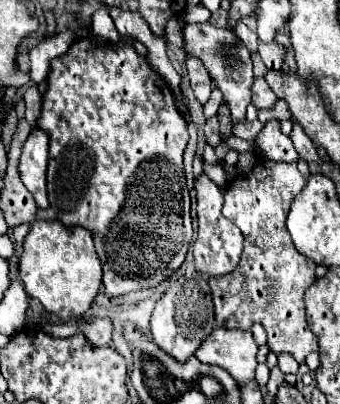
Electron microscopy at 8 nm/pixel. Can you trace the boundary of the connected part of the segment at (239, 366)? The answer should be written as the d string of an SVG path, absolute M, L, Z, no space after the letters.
M214 329L206 341L196 349L196 357L202 363L218 365L226 369L240 385L254 381L258 345L252 339L252 331L244 329Z

